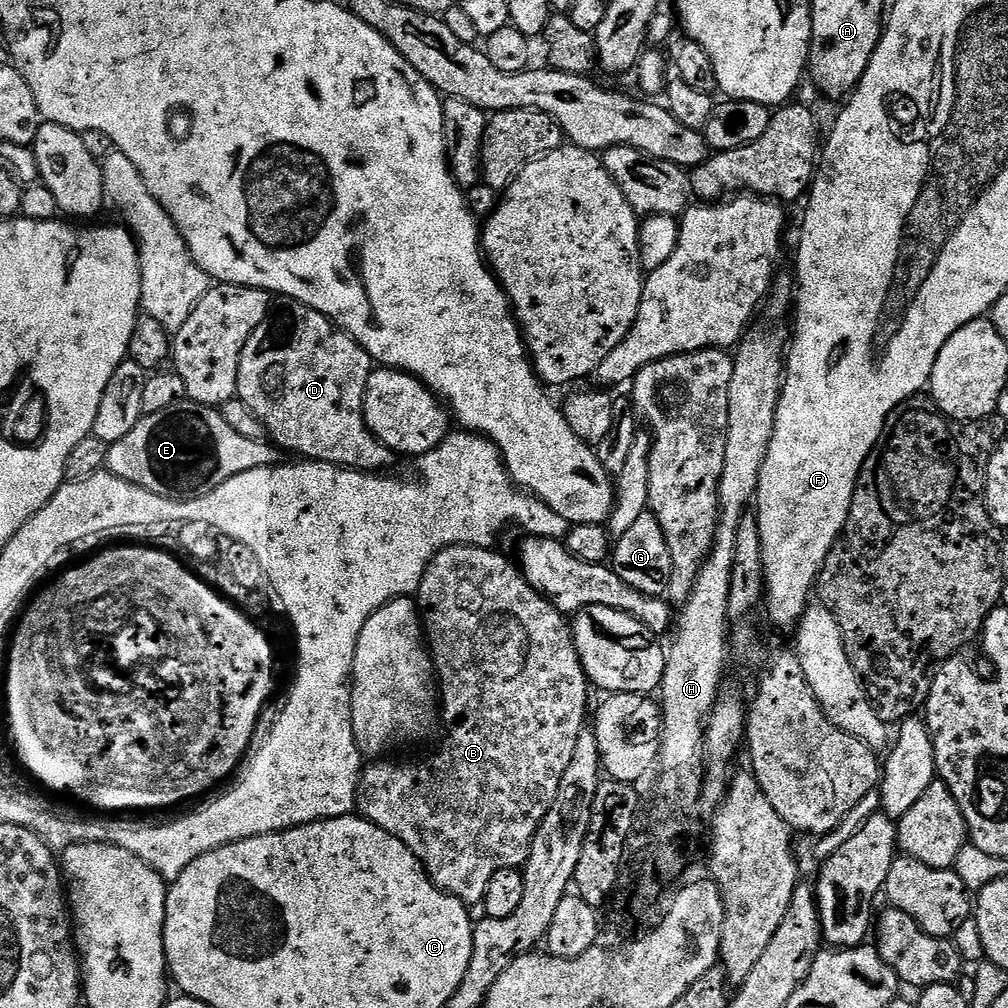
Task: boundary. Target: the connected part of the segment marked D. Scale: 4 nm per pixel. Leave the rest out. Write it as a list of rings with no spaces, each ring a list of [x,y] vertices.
[[[296,300],[276,321],[271,321],[272,329],[268,333],[264,333],[263,327],[256,328],[254,334],[246,342],[244,353],[240,359],[240,390],[238,393],[239,399],[243,400],[248,408],[260,422],[264,425],[269,433],[273,432],[275,443],[277,445],[289,448],[292,452],[297,452],[297,457],[307,458],[308,460],[319,460],[325,464],[338,464],[346,468],[358,468],[361,470],[384,470],[388,463],[394,457],[393,449],[386,447],[372,433],[368,426],[368,421],[364,419],[364,399],[368,393],[368,383],[374,371],[374,357],[367,347],[359,339],[356,340],[352,336],[347,336],[340,328],[335,328],[332,325],[332,320],[324,312],[319,312],[316,308],[311,308],[308,304],[303,304],[302,301]]]

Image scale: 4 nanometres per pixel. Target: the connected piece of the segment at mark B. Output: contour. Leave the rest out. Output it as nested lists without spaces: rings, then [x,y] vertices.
[[[454,544],[441,550],[432,560],[420,583],[418,603],[422,609],[426,639],[430,645],[432,658],[436,662],[438,687],[442,697],[442,716],[445,721],[452,720],[452,729],[449,730],[444,745],[425,760],[380,760],[377,764],[369,763],[363,773],[362,791],[358,796],[359,811],[367,819],[403,840],[424,861],[439,887],[465,902],[483,901],[490,882],[494,874],[498,874],[498,870],[527,865],[536,832],[555,805],[563,774],[570,765],[579,735],[586,729],[584,719],[587,716],[589,719],[590,716],[590,708],[588,712],[590,681],[576,649],[576,637],[569,617],[561,612],[549,597],[534,587],[513,561],[512,564],[502,553],[491,552],[488,546],[474,544]]]

